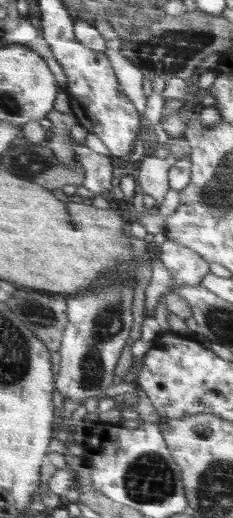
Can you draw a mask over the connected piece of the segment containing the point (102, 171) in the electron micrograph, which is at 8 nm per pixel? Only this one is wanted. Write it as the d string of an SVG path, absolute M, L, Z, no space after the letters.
M71 139L76 160L81 163L85 171L85 178L83 181L84 187L92 191L92 193L106 193L112 189L112 174L113 165L111 158L98 154L90 150L84 143L76 143Z

